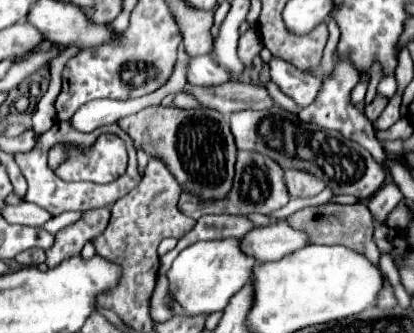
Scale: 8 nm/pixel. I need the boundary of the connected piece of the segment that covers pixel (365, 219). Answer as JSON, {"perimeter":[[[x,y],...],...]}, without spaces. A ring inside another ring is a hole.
{"perimeter":[[[361,201],[357,205],[321,205],[321,207],[307,207],[291,217],[287,217],[287,223],[295,229],[303,229],[309,237],[311,237],[311,243],[323,243],[323,245],[345,245],[345,247],[351,247],[359,253],[363,253],[371,263],[379,263],[379,249],[373,241],[373,217],[371,217],[371,211],[367,209],[367,205]]]}

